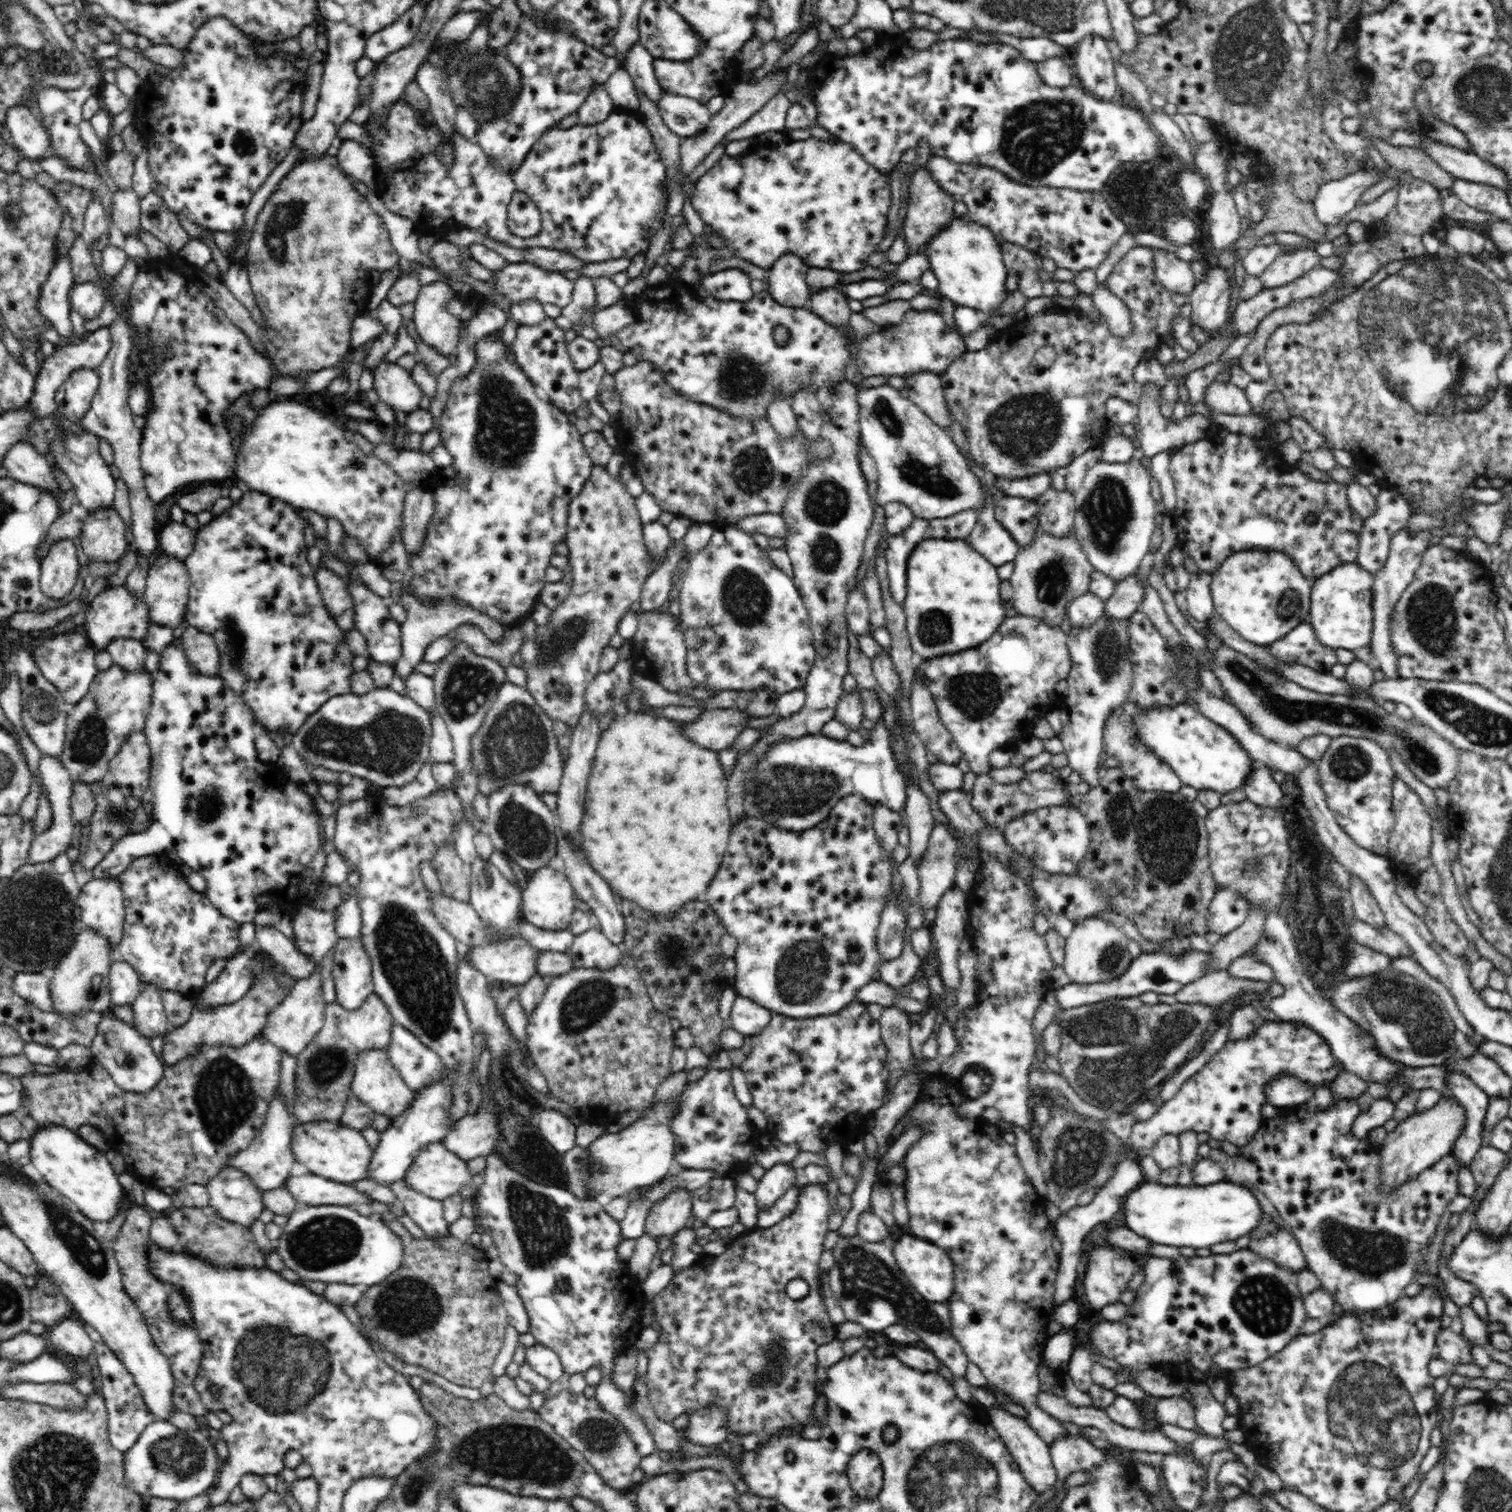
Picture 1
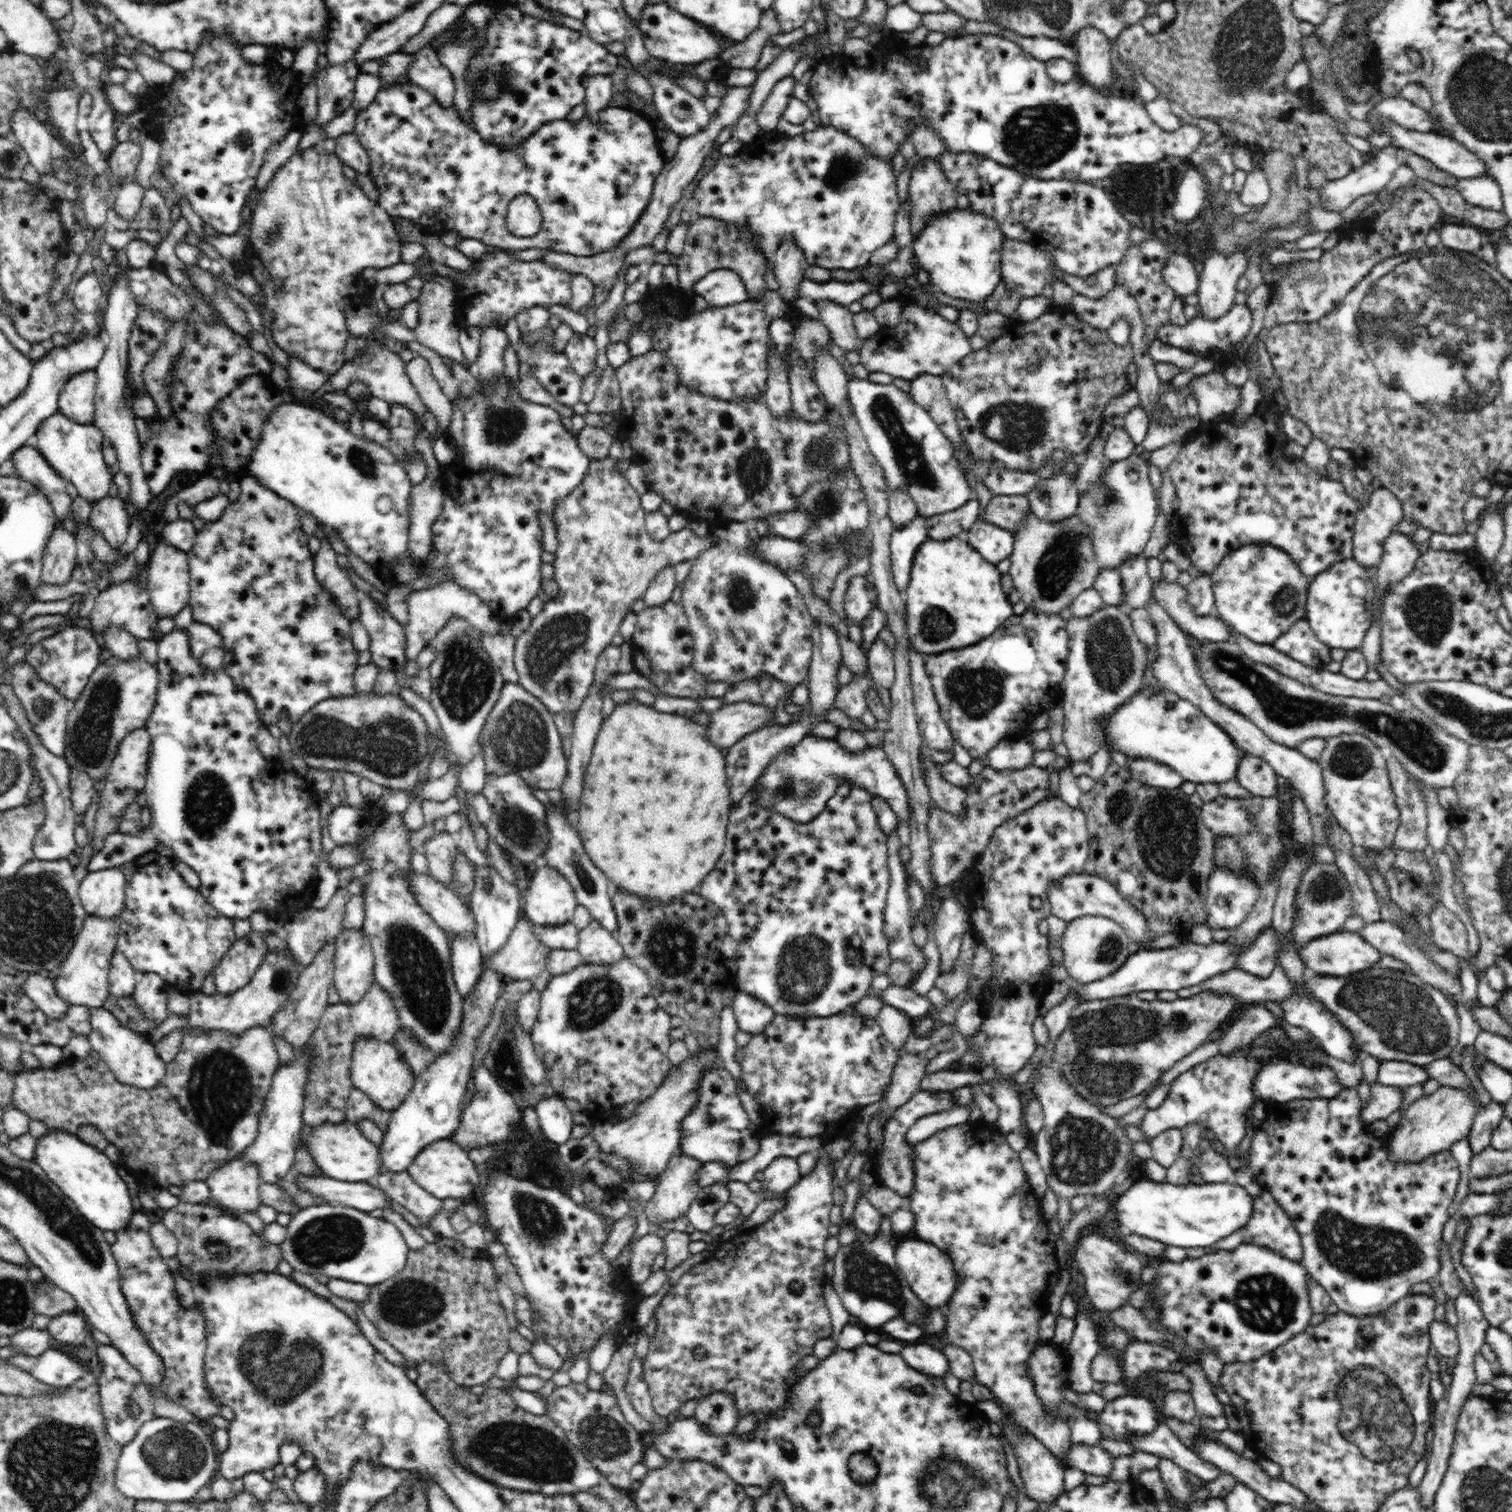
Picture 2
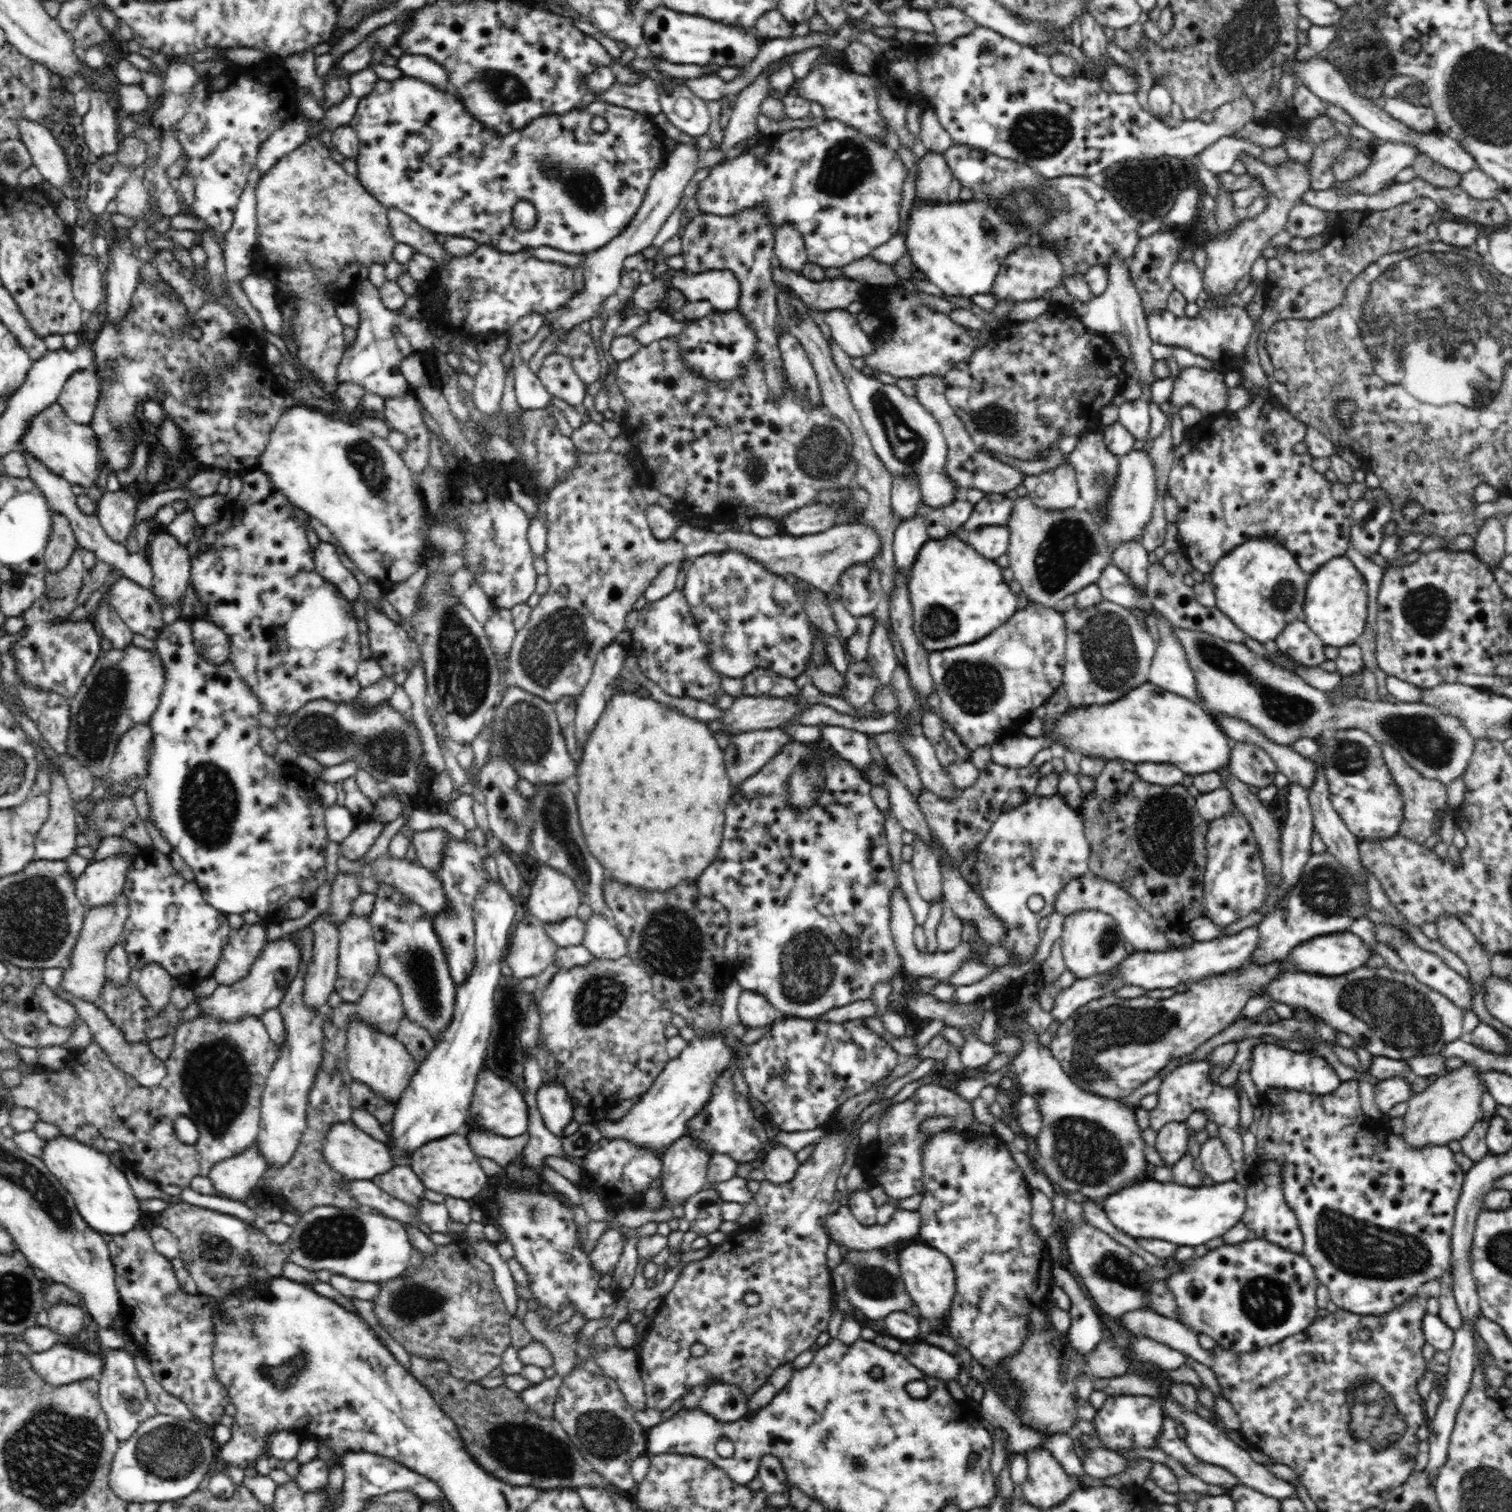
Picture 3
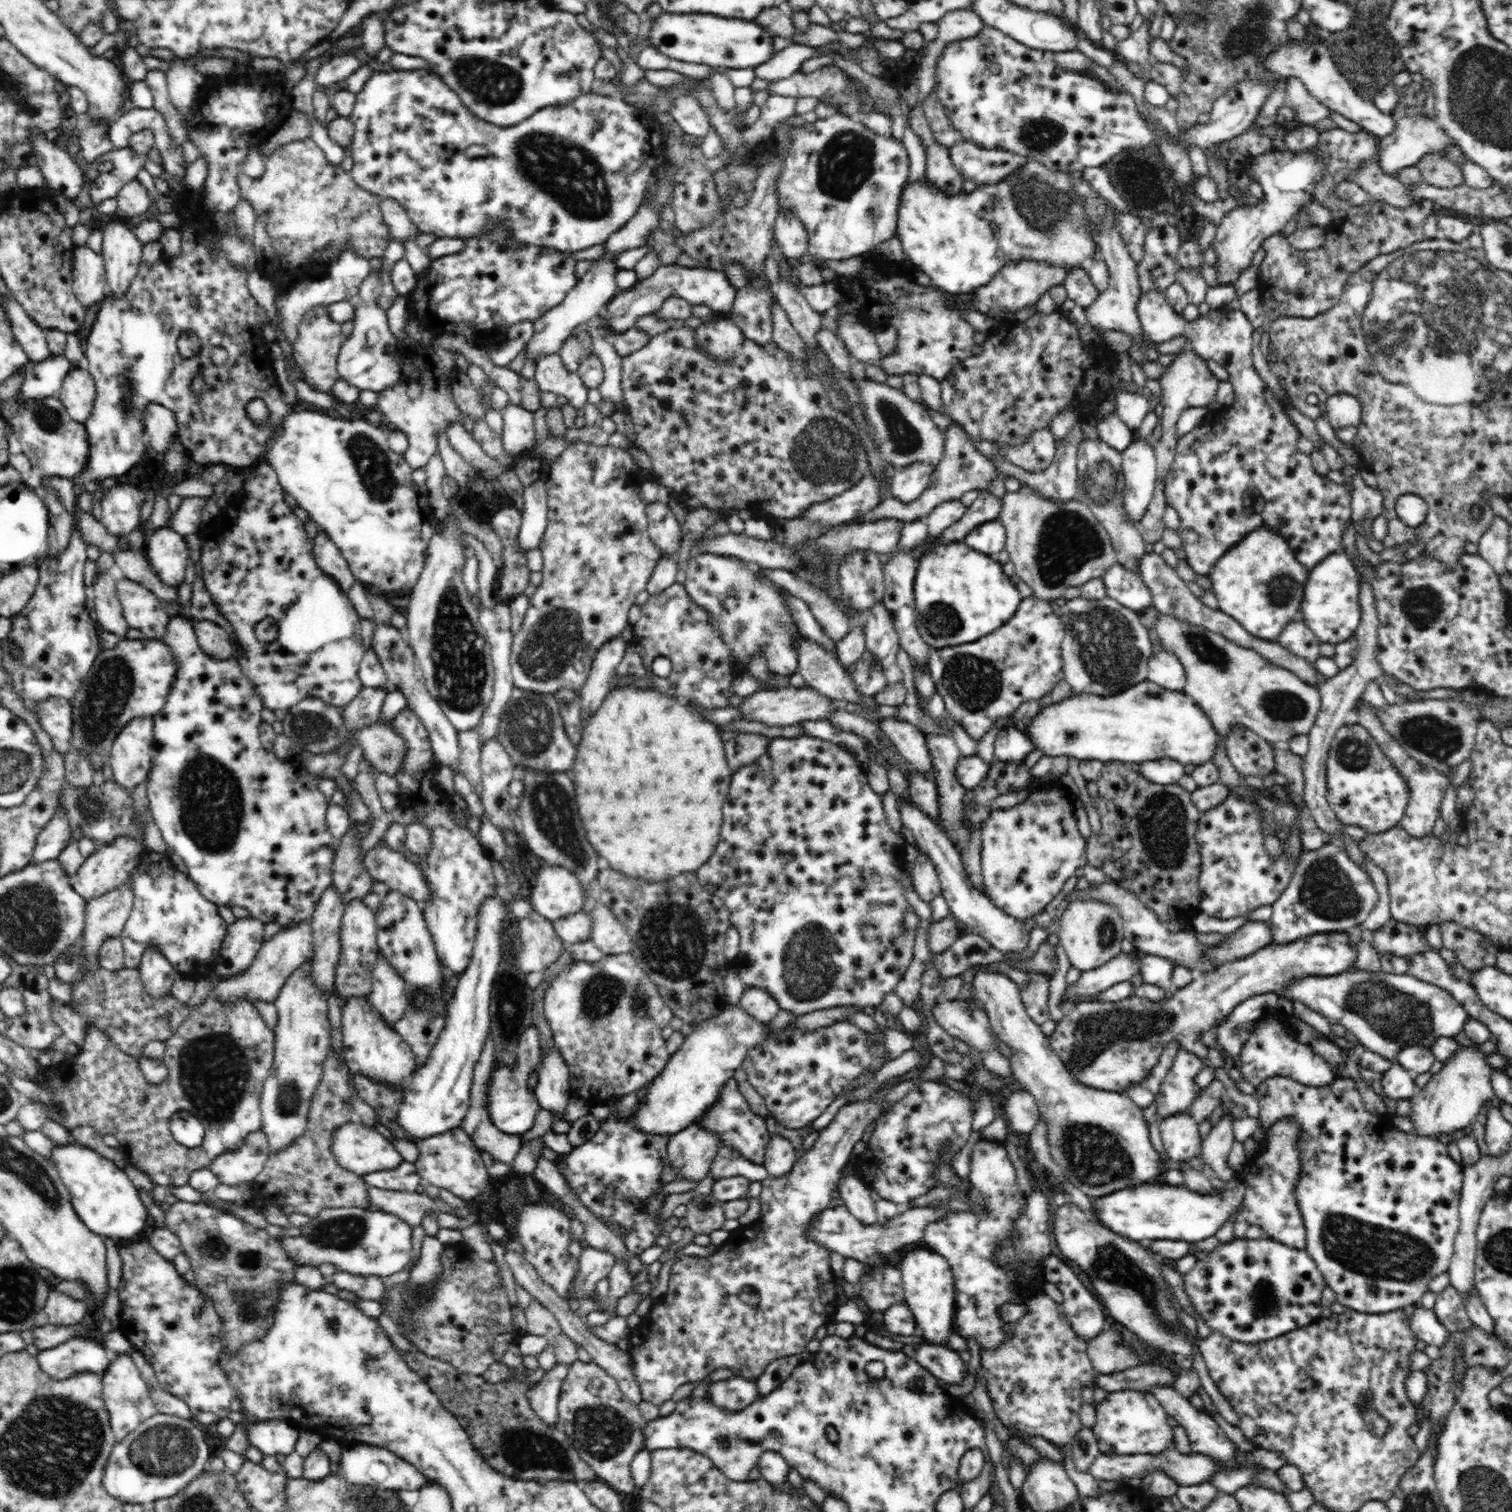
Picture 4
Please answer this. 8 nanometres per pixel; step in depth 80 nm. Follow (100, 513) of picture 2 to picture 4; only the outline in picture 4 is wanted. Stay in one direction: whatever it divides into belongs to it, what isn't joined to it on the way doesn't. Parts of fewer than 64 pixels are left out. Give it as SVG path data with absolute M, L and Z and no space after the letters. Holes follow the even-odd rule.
M122 483L111 487L100 500L102 507L102 525L110 535L126 537L141 524L141 508L145 500L144 492L140 491L138 484Z

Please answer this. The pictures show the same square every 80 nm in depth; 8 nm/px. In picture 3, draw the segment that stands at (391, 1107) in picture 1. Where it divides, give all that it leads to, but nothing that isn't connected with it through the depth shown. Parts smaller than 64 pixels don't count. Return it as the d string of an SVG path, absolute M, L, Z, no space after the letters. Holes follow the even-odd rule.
M354 1019L347 1026L347 1066L353 1081L362 1083L382 1098L397 1103L417 1072L418 1063L394 1035L386 1035L368 1023Z

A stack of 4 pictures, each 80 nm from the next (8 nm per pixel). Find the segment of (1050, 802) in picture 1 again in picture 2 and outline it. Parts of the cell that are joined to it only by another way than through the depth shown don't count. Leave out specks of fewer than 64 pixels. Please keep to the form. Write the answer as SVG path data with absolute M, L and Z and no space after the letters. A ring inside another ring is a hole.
M1035 764L1012 770L996 770L986 766L965 788L967 800L964 812L960 816L938 809L934 805L931 806L928 824L926 824L933 878L931 896L941 898L966 870L974 866L990 842L994 830L1002 822L1052 798L1048 795L1048 774L1045 768L1037 767Z

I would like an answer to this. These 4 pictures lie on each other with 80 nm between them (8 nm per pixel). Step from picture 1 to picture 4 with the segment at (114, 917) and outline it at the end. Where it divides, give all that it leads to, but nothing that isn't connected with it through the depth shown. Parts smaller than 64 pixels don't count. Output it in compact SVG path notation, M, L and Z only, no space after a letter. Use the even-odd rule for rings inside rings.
M120 834L112 839L112 842L98 844L96 852L92 853L84 864L80 866L76 876L78 882L72 884L75 891L85 900L98 898L102 894L108 894L110 890L118 888L128 880L130 873L138 866L140 853L144 850L144 843L139 839Z

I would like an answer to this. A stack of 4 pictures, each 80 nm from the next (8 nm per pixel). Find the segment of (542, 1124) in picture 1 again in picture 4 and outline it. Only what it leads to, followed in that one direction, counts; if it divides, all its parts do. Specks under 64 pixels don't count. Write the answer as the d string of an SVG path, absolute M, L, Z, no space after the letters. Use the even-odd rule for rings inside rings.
M554 1048L545 1054L537 1068L539 1078L535 1095L541 1108L554 1112L555 1120L563 1120L562 1112L573 1095L568 1065Z

